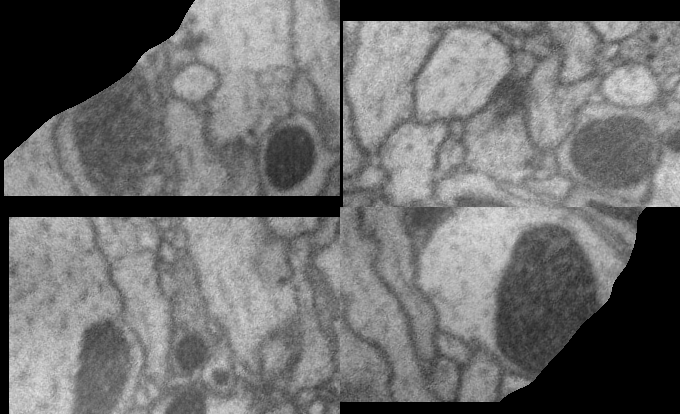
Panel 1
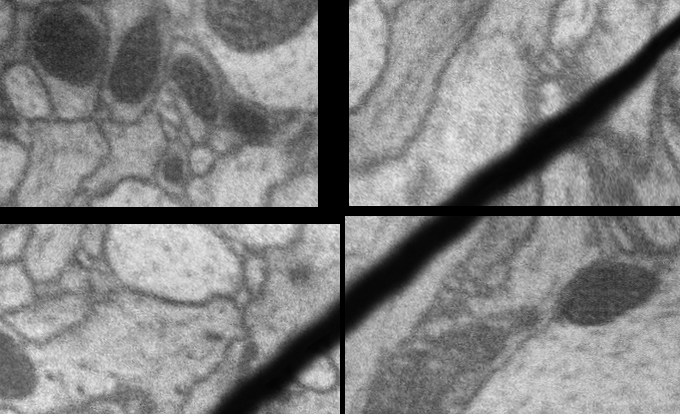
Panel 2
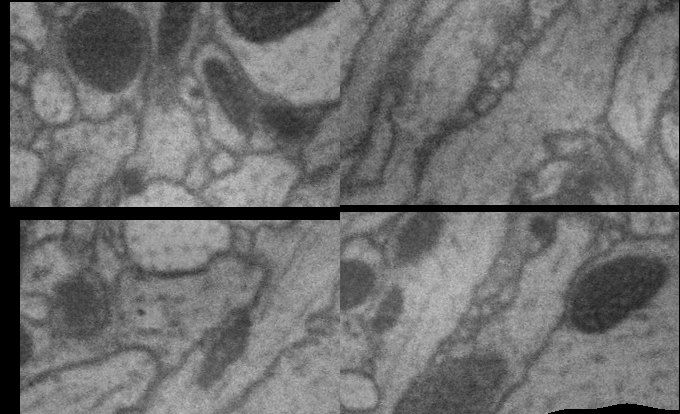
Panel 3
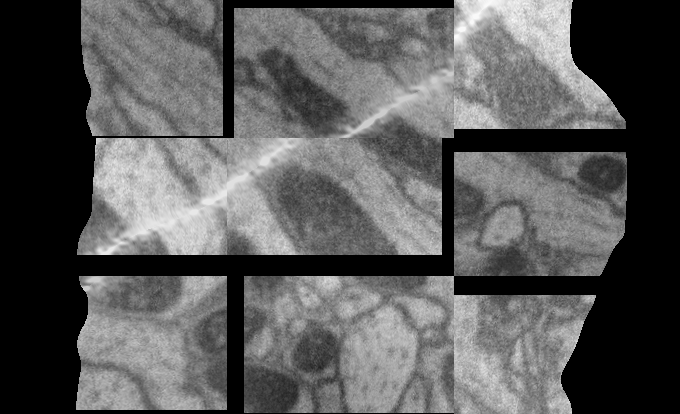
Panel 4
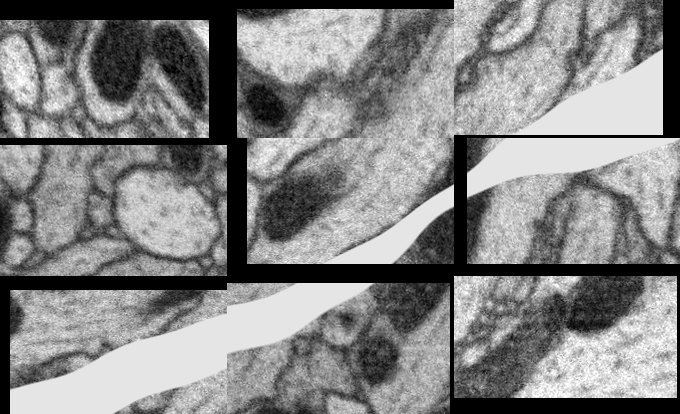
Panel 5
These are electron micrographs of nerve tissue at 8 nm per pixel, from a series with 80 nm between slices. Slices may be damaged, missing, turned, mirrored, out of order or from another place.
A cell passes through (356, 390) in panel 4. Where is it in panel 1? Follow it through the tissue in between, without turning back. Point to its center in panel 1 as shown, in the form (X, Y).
(460, 77)

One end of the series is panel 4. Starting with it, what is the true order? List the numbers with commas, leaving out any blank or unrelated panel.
4, 5, 2, 3, 1

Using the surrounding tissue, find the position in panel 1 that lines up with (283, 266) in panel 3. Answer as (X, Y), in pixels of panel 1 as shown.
(360, 140)

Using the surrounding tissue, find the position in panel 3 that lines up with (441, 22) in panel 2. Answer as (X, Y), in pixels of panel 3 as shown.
(426, 2)

